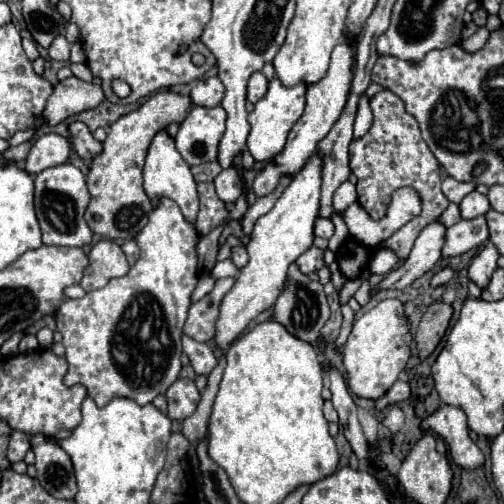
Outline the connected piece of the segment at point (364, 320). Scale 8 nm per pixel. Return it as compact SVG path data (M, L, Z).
M382 300L372 310L364 312L352 326L348 342L342 350L348 388L368 400L378 400L398 380L410 358L410 324L400 300Z

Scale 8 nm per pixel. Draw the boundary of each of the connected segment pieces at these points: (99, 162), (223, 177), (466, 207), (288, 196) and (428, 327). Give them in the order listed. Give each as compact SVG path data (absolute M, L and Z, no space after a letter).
M172 90L158 92L150 96L138 110L124 114L108 128L108 136L102 144L104 148L92 160L90 172L86 176L90 204L84 218L94 234L122 242L134 238L140 228L144 228L148 222L148 212L152 210L150 198L142 188L142 168L150 140L160 128L166 128L170 122L182 122L190 106L192 102L188 96L180 96Z
M226 168L222 170L216 180L214 180L214 186L216 186L216 194L222 202L234 202L238 198L238 194L242 192L242 182L236 174L234 168Z
M470 192L462 202L460 202L460 212L462 218L476 218L476 216L484 216L490 210L490 202L484 194L480 192Z
M314 154L306 162L306 166L292 178L290 186L276 200L274 208L258 218L250 234L250 242L246 244L250 256L248 264L240 268L240 276L220 304L220 316L216 320L214 336L214 342L220 350L226 350L260 312L274 306L278 296L284 292L288 266L312 246L312 226L320 208L320 170L322 160Z
M438 300L434 302L432 306L428 306L426 314L422 316L420 320L420 326L418 326L418 332L416 332L416 344L418 344L418 356L424 360L428 358L436 346L440 344L442 336L446 334L448 330L448 324L450 324L450 318L452 318L452 306Z

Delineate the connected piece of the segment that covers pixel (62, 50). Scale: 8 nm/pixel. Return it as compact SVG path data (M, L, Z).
M56 36L54 42L48 48L48 54L50 54L52 60L68 62L68 58L70 58L70 42L64 36Z

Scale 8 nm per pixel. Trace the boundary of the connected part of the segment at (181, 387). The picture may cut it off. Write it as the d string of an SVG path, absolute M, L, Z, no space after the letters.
M178 378L166 392L168 400L168 416L172 420L184 420L188 418L200 400L200 392L196 390L194 380L190 378Z

